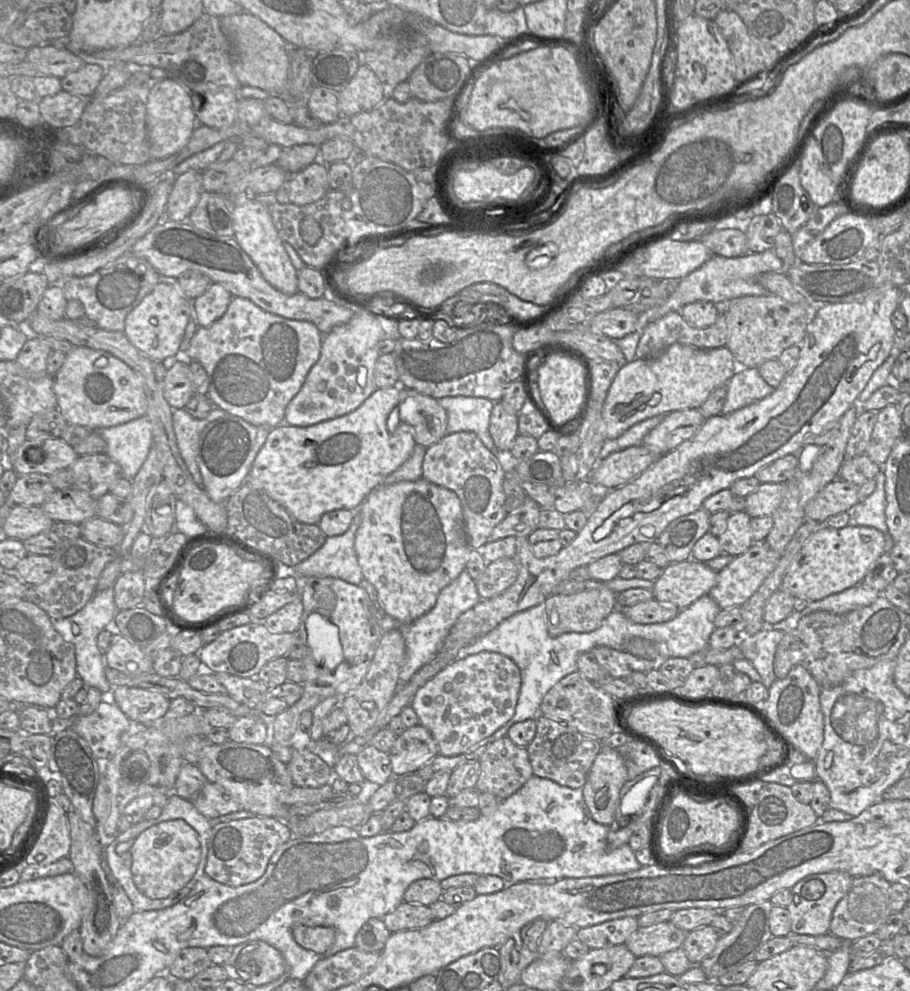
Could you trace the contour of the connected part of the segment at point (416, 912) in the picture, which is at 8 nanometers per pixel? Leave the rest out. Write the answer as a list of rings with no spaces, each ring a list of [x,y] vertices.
[[[402,902],[395,910],[387,913],[382,920],[391,933],[423,928],[435,920],[430,906]]]

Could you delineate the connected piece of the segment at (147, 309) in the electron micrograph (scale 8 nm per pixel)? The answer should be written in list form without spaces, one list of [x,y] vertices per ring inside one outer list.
[[[163,279],[148,293],[142,301],[131,310],[125,318],[124,334],[128,340],[144,355],[163,362],[167,357],[175,356],[184,337],[185,329],[190,318],[189,298],[185,296],[176,279]]]

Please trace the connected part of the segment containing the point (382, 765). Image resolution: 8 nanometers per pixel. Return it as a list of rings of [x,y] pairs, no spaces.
[[[368,744],[359,751],[356,757],[368,787],[382,786],[393,777],[390,758],[387,753]]]

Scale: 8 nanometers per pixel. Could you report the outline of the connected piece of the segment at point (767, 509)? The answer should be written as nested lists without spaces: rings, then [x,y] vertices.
[[[761,483],[745,497],[744,511],[751,517],[771,516],[785,494],[784,483]]]

